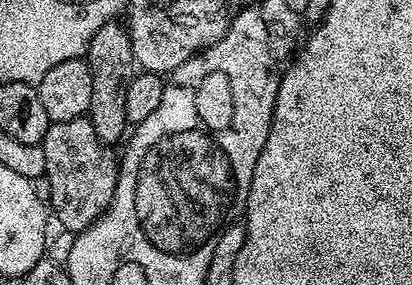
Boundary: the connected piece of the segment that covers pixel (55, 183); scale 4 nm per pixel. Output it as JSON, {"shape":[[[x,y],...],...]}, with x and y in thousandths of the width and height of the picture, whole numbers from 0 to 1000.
{"shape":[[[214,411],[121,428],[114,477],[100,495],[109,537],[109,614],[121,646],[114,705],[126,747],[175,814],[209,807],[250,747],[250,716],[267,712],[279,674],[289,568],[262,540],[257,502],[231,477]]]}

